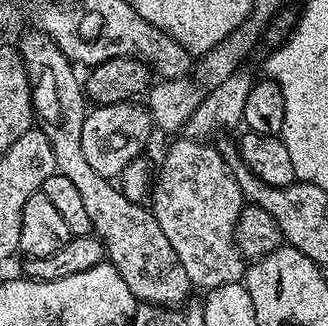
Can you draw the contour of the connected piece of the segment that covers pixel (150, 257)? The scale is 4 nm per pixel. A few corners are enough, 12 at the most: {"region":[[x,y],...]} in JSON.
{"region":[[39,27],[18,48],[35,124],[137,302],[194,286],[147,204],[82,151],[77,66]]}

